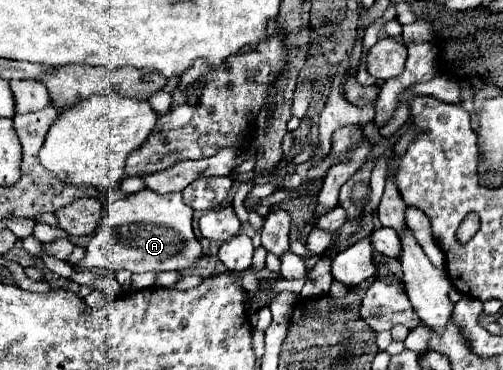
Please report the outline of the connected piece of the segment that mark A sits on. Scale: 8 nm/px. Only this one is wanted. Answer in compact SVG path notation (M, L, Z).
M146 188L110 204L108 216L90 238L80 266L114 272L122 268L130 272L188 272L196 266L194 252L202 252L202 246L192 232L192 208L182 202L182 194L156 194Z

